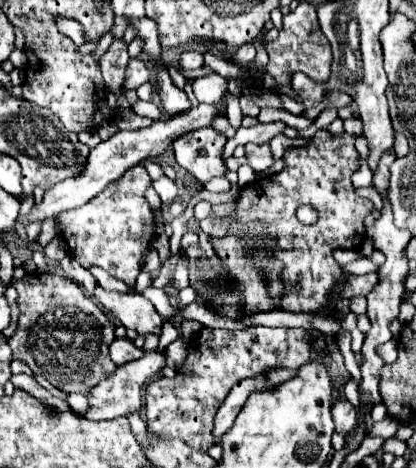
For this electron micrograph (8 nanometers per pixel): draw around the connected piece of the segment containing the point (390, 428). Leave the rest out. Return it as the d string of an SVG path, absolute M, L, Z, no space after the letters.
M385 417L383 421L379 421L379 423L373 423L367 435L369 435L369 437L379 437L379 435L395 435L397 427L399 427L399 423L395 423L395 419L391 419L391 417Z

